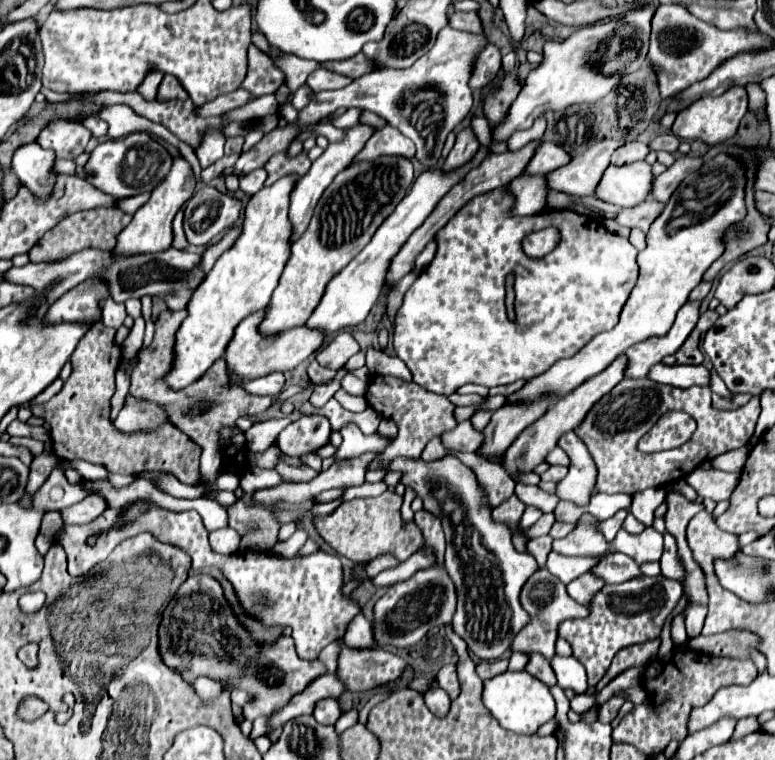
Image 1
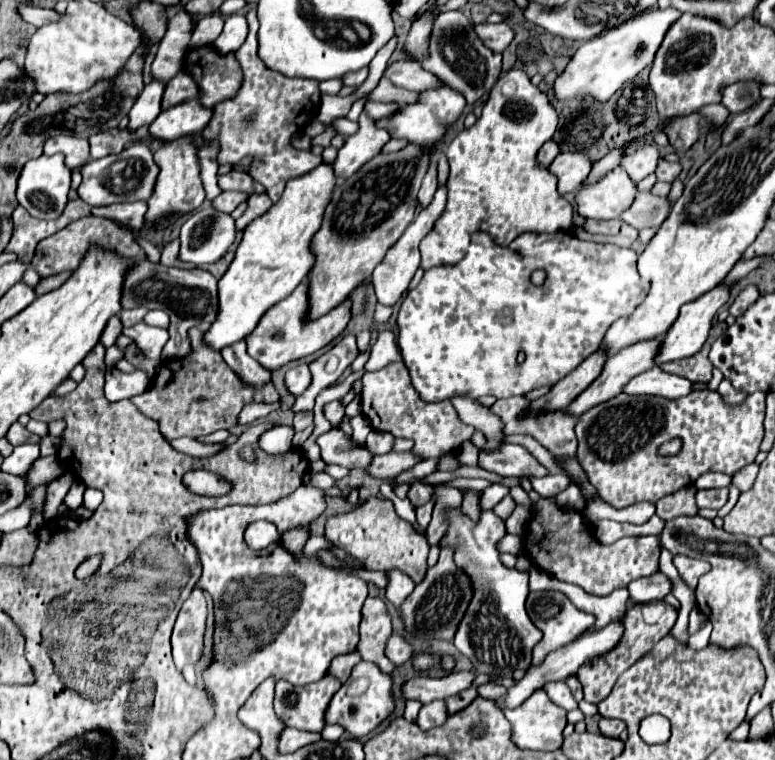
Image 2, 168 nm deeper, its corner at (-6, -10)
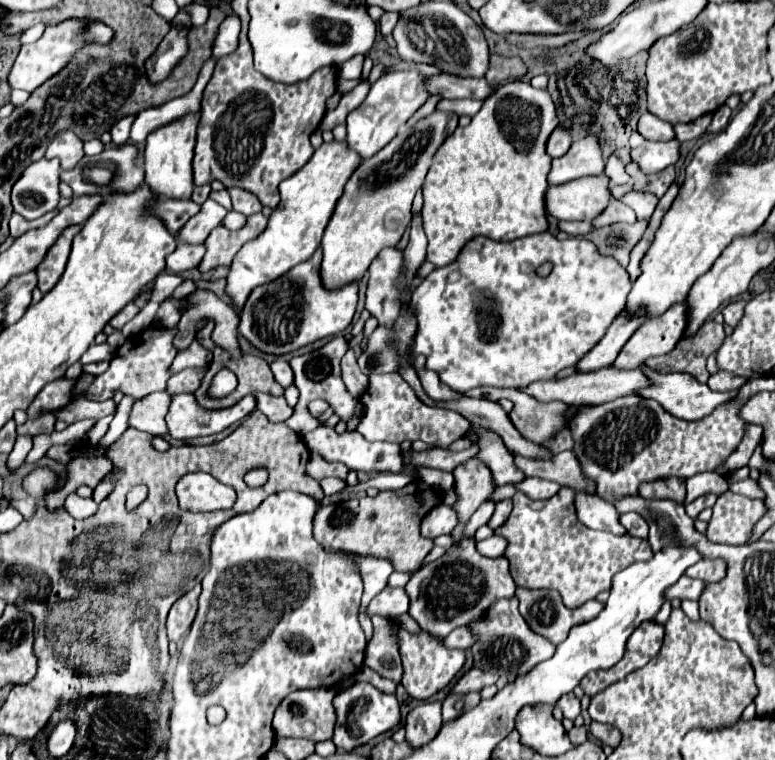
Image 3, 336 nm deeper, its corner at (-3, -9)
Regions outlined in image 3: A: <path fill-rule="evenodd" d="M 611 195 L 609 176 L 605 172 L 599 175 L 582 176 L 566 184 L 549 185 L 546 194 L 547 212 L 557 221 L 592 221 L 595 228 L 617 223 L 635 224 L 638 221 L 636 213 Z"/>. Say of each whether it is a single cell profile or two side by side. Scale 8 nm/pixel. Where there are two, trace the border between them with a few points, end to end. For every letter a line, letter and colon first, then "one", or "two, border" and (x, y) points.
A: two, border (613, 198), (602, 210), (591, 220)

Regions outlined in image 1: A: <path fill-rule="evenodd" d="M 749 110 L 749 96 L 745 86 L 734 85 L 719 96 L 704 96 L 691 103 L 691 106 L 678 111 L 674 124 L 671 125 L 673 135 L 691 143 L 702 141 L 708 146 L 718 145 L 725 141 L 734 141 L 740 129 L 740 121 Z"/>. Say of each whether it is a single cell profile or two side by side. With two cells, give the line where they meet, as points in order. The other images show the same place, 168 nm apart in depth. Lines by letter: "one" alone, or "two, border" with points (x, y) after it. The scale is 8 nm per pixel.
A: one

